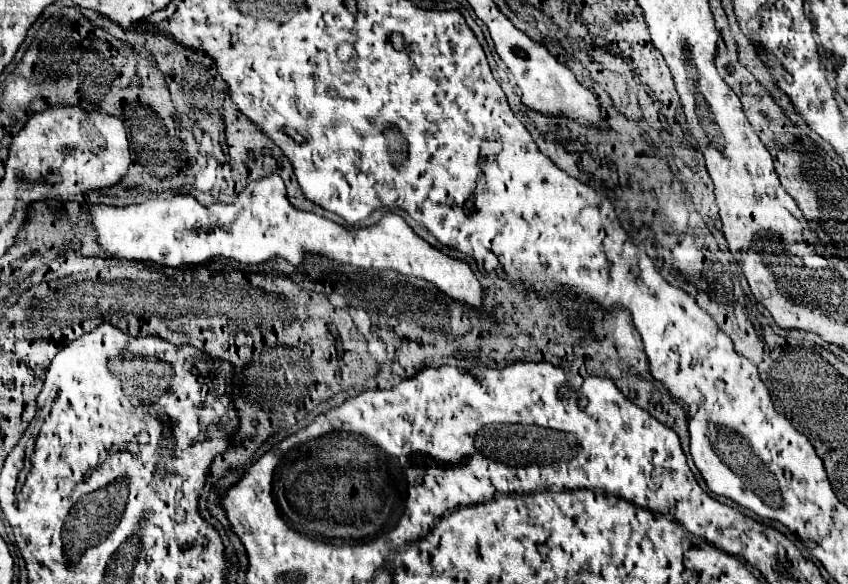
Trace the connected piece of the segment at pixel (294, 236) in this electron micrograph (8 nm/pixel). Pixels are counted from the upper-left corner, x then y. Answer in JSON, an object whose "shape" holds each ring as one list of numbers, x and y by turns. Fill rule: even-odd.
{"shape":[[275,173,261,181,249,183,243,189,243,193,237,195,237,201,231,205,213,203,211,207,203,207,191,195,177,195,171,199,151,199,141,205,129,205,123,209,97,205,97,207,91,207,91,217,93,217,93,229,97,231,97,241,111,257,121,257,121,259,131,259,131,261,151,261,165,267,183,267,183,265,205,265,213,257,229,257,243,263,261,263,277,255,291,261,293,265,299,265,305,255,325,255,329,259,337,259,361,269,395,269,403,275,431,281,435,287,439,287,453,299,465,301,469,305,481,303,481,287,473,271,469,269,469,265,465,261,451,259,439,249,425,243,421,237,413,233,413,229,397,213,383,215,383,219,375,227,367,227,367,229,341,227,319,215,293,209,285,197,285,185,281,177]]}

